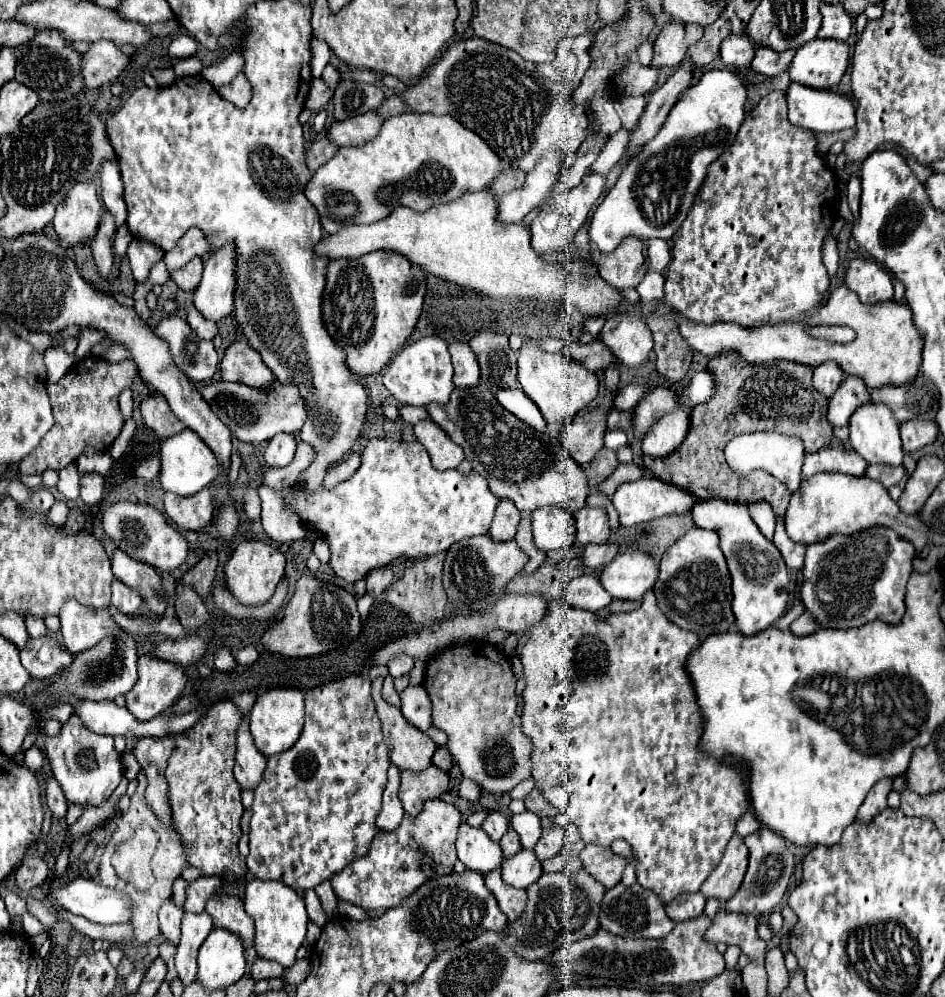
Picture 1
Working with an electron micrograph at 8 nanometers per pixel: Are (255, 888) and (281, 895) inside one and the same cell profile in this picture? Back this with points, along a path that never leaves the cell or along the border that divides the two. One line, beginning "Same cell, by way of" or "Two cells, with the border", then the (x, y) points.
Same cell, by way of (253, 890), (256, 896), (265, 891)

